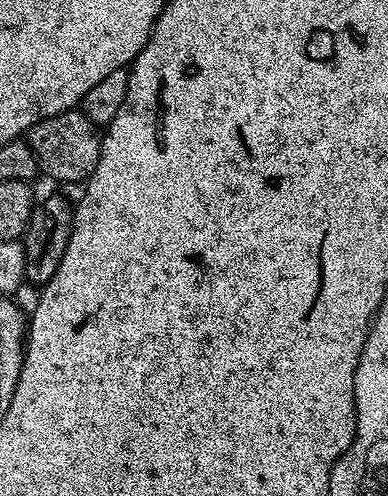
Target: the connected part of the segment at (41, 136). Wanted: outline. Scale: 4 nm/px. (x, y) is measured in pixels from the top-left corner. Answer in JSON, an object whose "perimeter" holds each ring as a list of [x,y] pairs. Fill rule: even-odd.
{"perimeter":[[[79,109],[46,117],[26,132],[26,141],[38,161],[40,171],[52,179],[57,179],[61,185],[84,183],[92,176],[98,165],[101,138],[101,128]]]}

